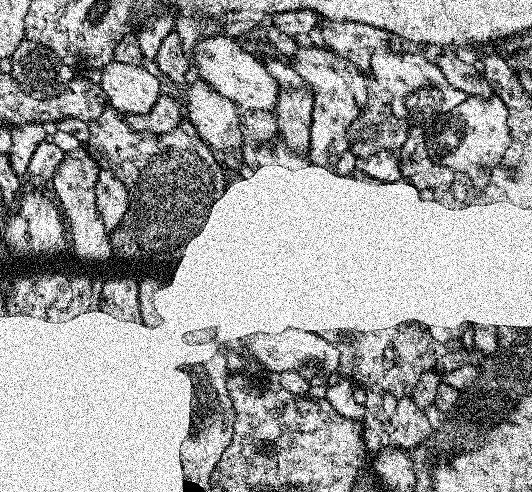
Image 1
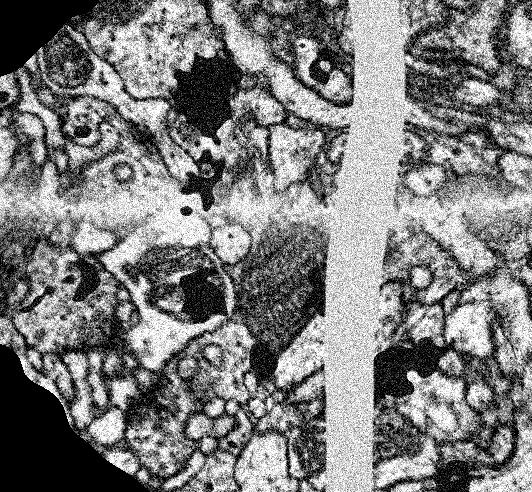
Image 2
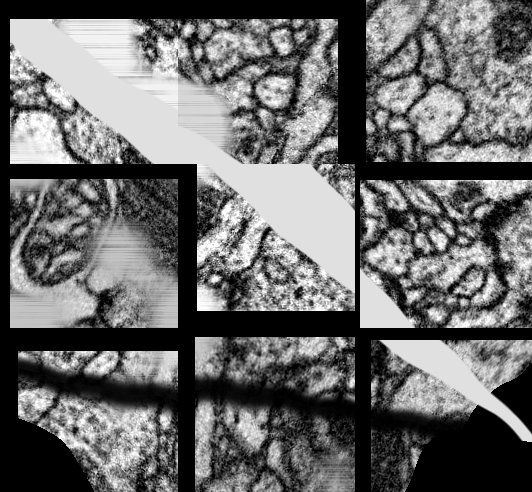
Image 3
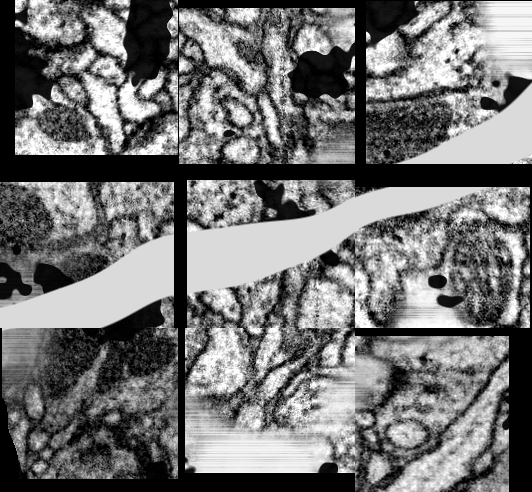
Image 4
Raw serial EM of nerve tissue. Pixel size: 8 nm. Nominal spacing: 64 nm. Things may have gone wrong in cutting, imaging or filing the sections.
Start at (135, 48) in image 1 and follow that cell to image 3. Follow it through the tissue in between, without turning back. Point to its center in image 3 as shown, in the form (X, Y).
(432, 65)

